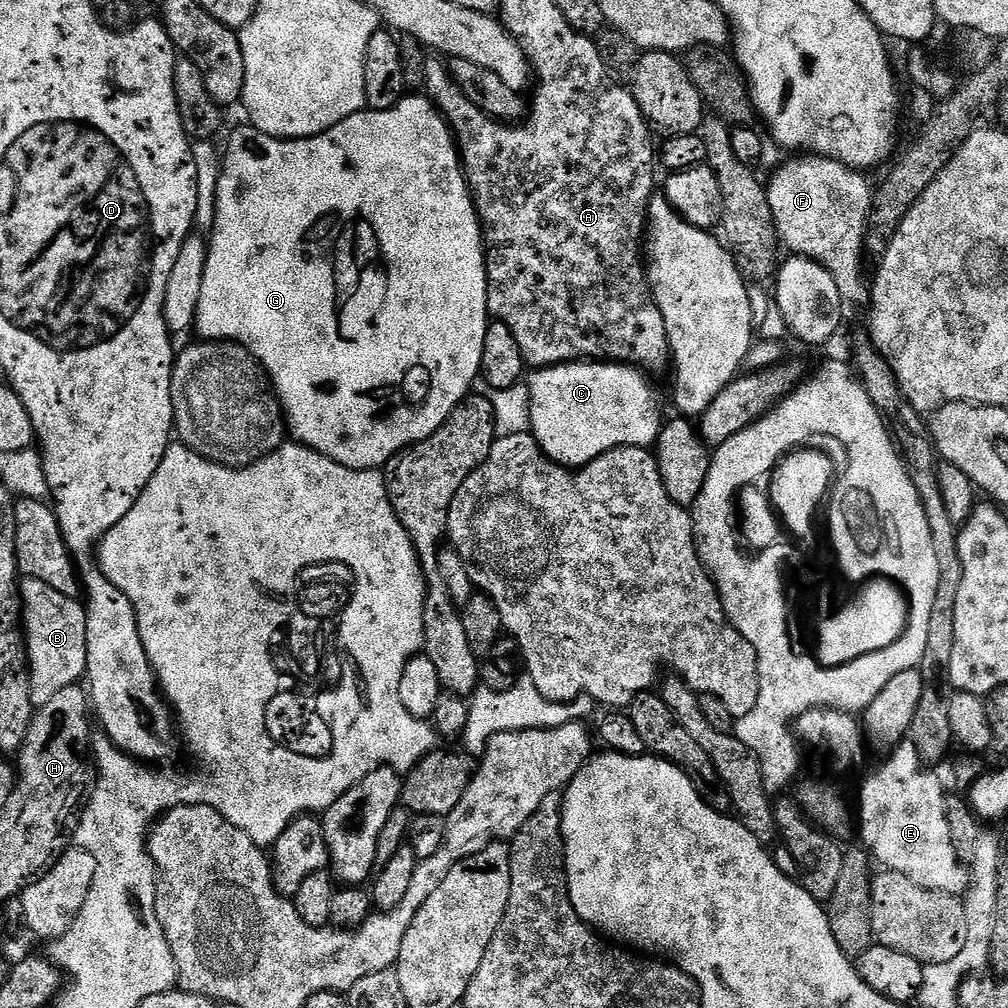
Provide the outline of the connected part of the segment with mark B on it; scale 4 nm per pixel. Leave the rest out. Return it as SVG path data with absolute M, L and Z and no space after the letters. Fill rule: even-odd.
M27 578L20 582L20 603L24 637L28 643L30 702L33 709L38 709L87 673L86 614L77 597L58 594L54 586Z

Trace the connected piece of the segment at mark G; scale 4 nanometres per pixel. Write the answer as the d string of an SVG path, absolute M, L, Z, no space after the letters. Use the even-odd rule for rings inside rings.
M408 94L390 110L355 112L350 118L338 122L330 130L317 136L307 136L301 140L278 140L275 136L268 136L251 126L236 128L228 136L228 149L222 152L222 164L223 160L224 169L221 170L221 176L216 180L216 217L212 220L212 240L210 236L207 241L208 261L206 262L206 274L202 278L202 298L198 298L198 314L196 315L194 332L197 332L200 335L197 337L204 342L226 340L238 343L264 367L265 372L270 374L272 387L286 417L287 431L291 435L293 432L296 435L293 437L304 447L313 448L315 452L321 452L323 456L329 456L331 460L347 468L383 469L389 458L395 456L396 453L404 451L411 444L418 443L419 440L425 440L427 436L433 436L446 422L449 414L464 401L465 396L473 391L472 383L477 383L480 375L482 342L486 342L486 330L490 323L488 265L480 217L476 214L476 205L472 203L472 195L468 193L468 183L464 180L464 169L460 162L460 153L456 147L452 129L448 127L444 117L433 106L427 95Z

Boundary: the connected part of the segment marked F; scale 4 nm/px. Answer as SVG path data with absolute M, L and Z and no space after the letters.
M806 154L802 160L792 160L778 169L767 181L768 201L774 218L776 235L779 243L789 249L789 253L804 256L807 260L817 260L834 278L834 286L838 286L838 294L845 305L867 305L870 300L870 284L864 281L864 260L866 249L864 236L868 233L868 215L872 209L873 185L863 171L847 168L837 160L830 160L815 154Z

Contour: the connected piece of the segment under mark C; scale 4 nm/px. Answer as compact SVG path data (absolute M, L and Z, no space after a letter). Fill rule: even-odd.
M573 362L571 364L553 364L551 368L537 368L527 377L528 393L530 394L530 422L532 427L530 434L538 442L538 446L543 450L544 455L554 464L569 470L579 470L586 467L590 462L594 462L604 452L609 452L615 448L647 448L651 449L660 436L662 419L660 420L660 400L656 397L656 392L652 389L652 384L639 367L631 364L618 364L615 362Z

